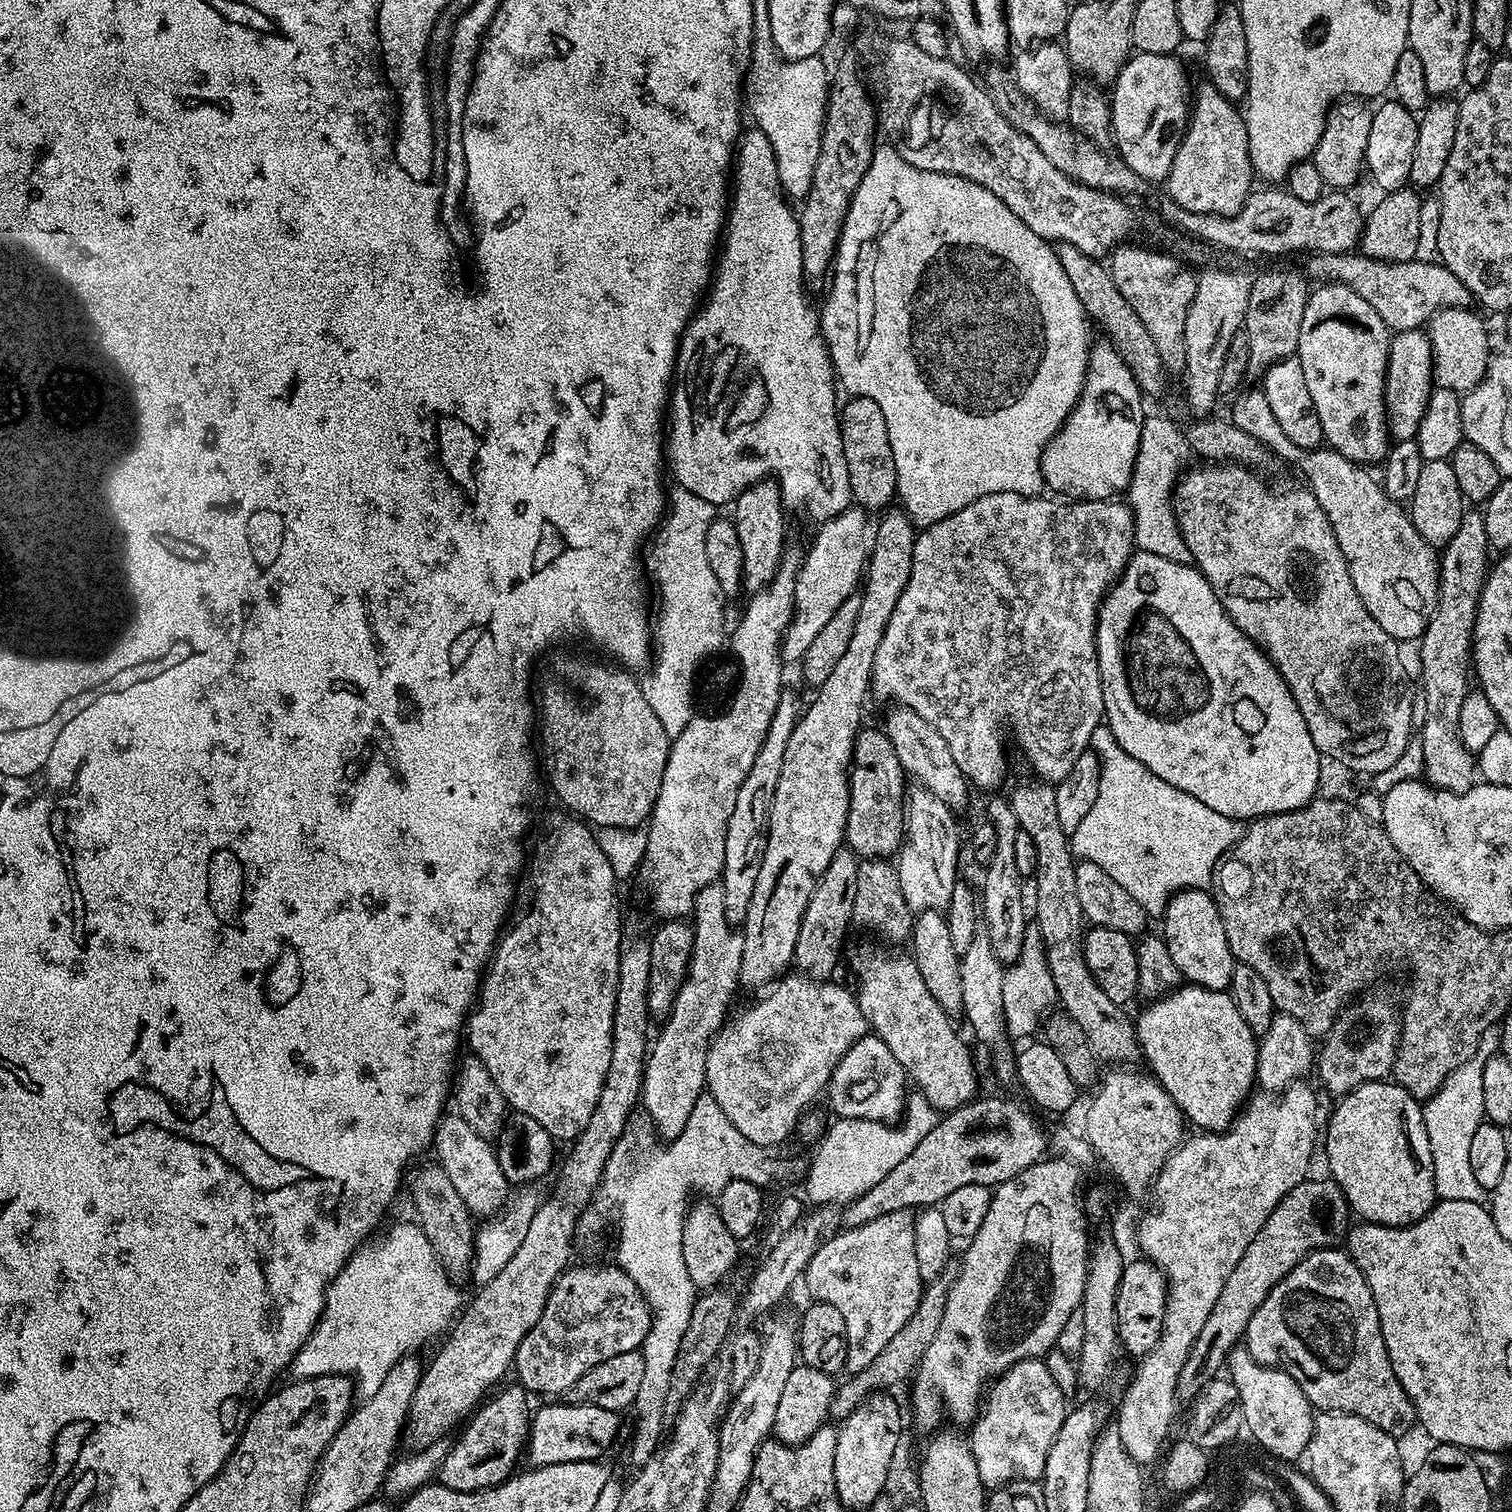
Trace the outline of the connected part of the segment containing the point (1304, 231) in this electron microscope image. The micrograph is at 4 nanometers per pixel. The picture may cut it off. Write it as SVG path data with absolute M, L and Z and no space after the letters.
M1260 186L1249 192L1242 210L1233 216L1222 214L1198 214L1194 210L1186 210L1178 206L1170 198L1164 198L1160 208L1173 229L1181 233L1189 232L1196 240L1204 244L1213 244L1216 248L1226 248L1230 252L1249 252L1256 256L1261 252L1264 256L1284 256L1287 252L1304 252L1303 254L1315 254L1325 252L1326 254L1338 254L1339 252L1353 251L1360 243L1360 234L1364 231L1365 217L1360 216L1360 208L1351 200L1351 195L1340 190L1329 191L1318 202L1302 202L1294 198L1287 190L1280 186Z

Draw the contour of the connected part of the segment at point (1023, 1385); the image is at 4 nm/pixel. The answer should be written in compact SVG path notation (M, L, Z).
M1040 1358L1016 1363L991 1383L984 1398L982 1411L973 1421L970 1428L972 1434L968 1436L979 1478L985 1489L999 1488L1011 1480L1039 1481L1043 1477L1046 1456L1068 1413L1066 1404L1068 1404L1066 1397L1055 1385L1054 1378L1050 1377L1050 1370L1046 1369L1043 1359Z

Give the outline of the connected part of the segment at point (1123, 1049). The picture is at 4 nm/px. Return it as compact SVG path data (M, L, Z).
M1031 779L1022 781L1013 790L1010 803L1014 810L1014 818L1018 818L1020 831L1030 834L1030 842L1034 842L1034 924L1040 929L1040 937L1044 940L1044 961L1048 963L1048 969L1054 978L1059 1007L1064 1007L1061 1009L1086 1034L1094 1054L1101 1061L1116 1060L1112 1062L1135 1065L1135 1060L1139 1061L1142 1053L1133 1017L1128 1017L1121 1005L1110 1002L1110 998L1102 994L1102 986L1098 986L1094 974L1090 974L1086 966L1086 921L1082 906L1078 902L1078 886L1074 883L1077 861L1074 859L1070 836L1064 832L1058 820L1055 787L1046 780Z

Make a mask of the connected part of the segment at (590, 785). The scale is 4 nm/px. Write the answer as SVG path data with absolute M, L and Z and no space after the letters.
M556 652L548 660L548 665L544 668L544 673L540 676L540 689L535 689L534 696L538 701L538 744L544 747L544 768L542 764L542 772L546 777L546 784L552 787L552 792L565 804L569 813L575 814L579 819L585 822L591 822L596 828L637 828L651 815L652 807L656 805L656 799L660 793L662 786L662 774L666 770L666 762L668 761L668 749L670 747L670 737L666 734L666 730L662 726L662 722L658 722L658 714L654 714L654 710L650 710L650 702L646 702L644 697L644 689L639 679L635 680L633 673L622 666L617 666L615 663L607 662L603 664L600 660L591 660L588 656L579 656L576 652Z

